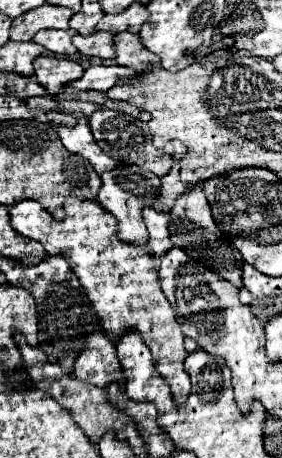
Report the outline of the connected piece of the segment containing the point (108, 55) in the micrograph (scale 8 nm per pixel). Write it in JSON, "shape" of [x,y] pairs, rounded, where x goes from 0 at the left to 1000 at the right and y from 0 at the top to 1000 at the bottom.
{"shape":[[[344,68],[316,81],[266,76],[259,98],[294,120],[337,120],[358,129],[401,129],[408,124],[408,90],[401,90],[401,76],[379,68]]]}

